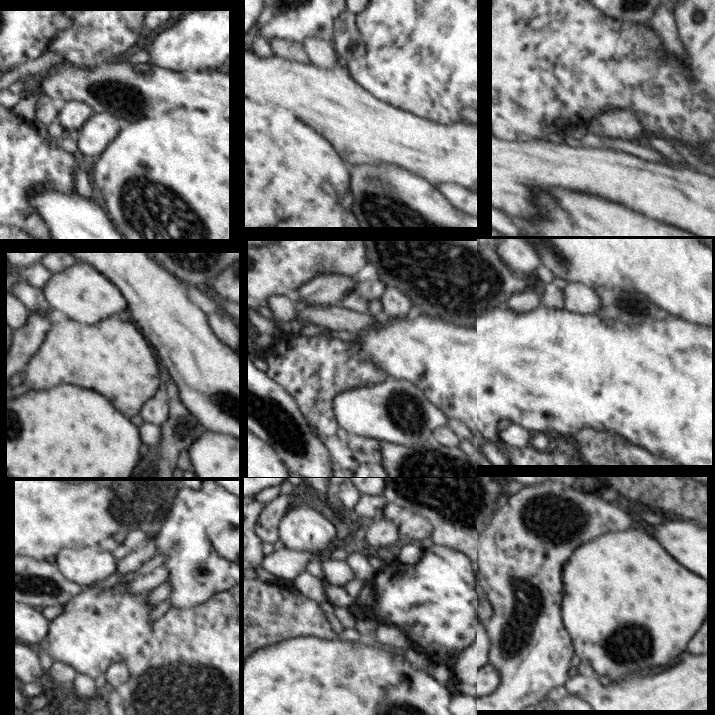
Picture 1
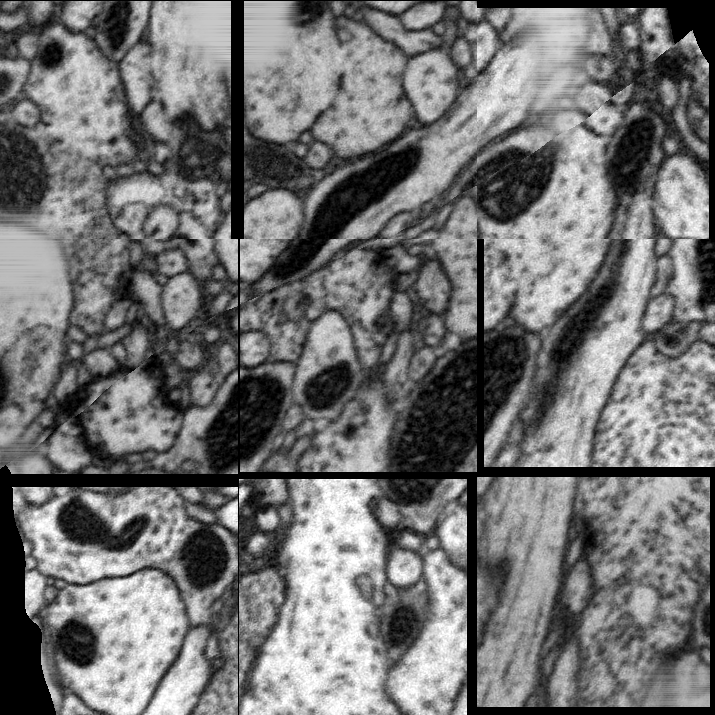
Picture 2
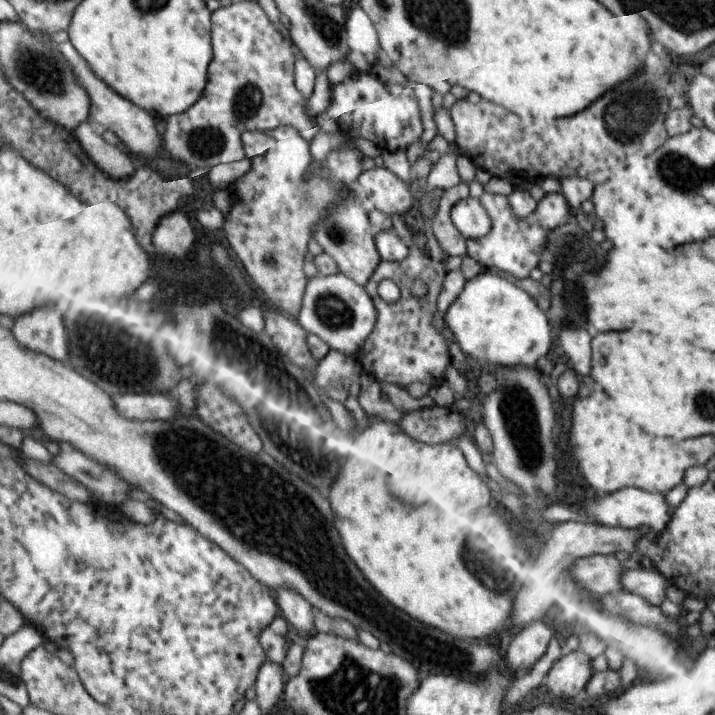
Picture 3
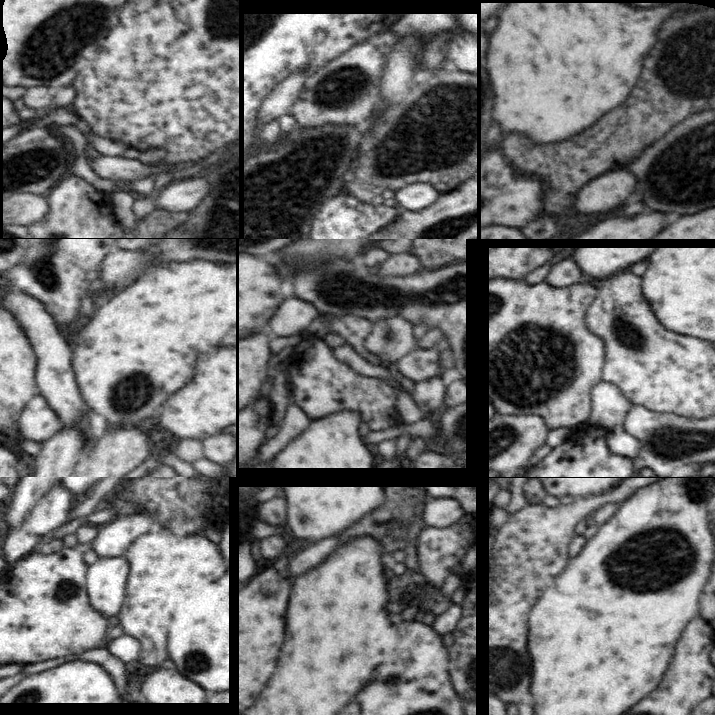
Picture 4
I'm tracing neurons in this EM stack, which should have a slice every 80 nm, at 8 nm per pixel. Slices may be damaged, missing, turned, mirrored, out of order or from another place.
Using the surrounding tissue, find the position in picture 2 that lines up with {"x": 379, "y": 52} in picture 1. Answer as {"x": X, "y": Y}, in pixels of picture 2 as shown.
{"x": 669, "y": 359}

